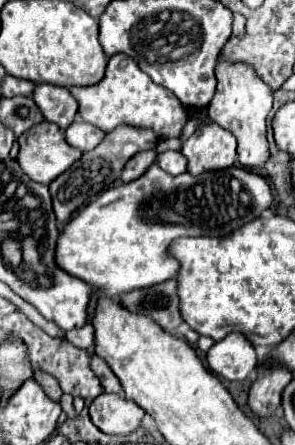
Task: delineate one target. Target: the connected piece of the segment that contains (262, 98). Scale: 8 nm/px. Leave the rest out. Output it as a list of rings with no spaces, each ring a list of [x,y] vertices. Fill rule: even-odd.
[[[218,56],[214,68],[218,88],[208,106],[208,116],[228,132],[232,132],[238,140],[238,162],[248,168],[256,170],[262,168],[268,160],[268,140],[266,140],[266,118],[272,110],[272,90],[258,78],[254,66],[246,62],[232,62]]]

